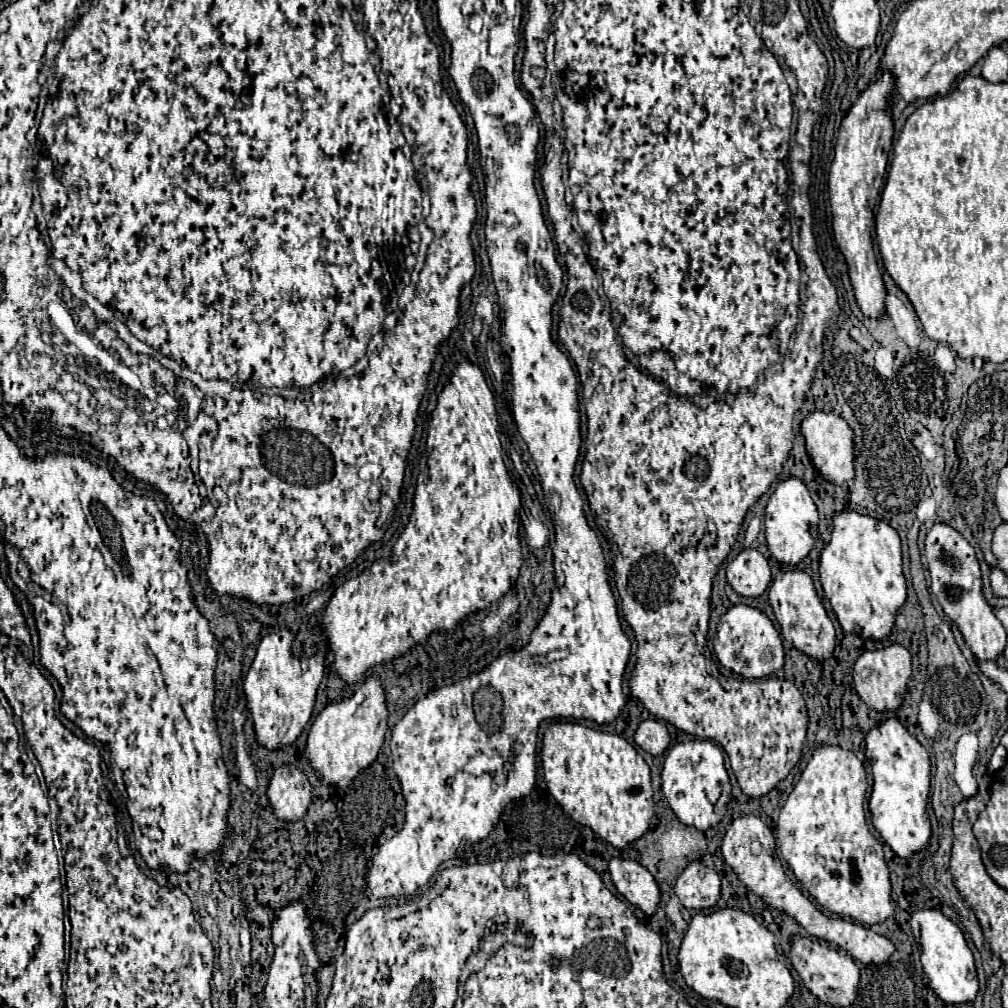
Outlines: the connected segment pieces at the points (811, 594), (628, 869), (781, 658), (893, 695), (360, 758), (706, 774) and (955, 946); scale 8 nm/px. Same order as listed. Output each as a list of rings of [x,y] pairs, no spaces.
[[[801,570],[783,572],[783,576],[775,580],[769,588],[769,602],[773,606],[777,622],[781,624],[781,634],[789,644],[793,644],[797,650],[817,660],[829,660],[833,656],[835,626],[827,616],[827,610],[821,598],[815,592],[813,580],[805,572]]]
[[[613,858],[609,862],[609,872],[619,894],[623,894],[633,906],[643,910],[647,916],[653,916],[657,912],[661,890],[647,868],[635,860]]]
[[[751,606],[729,608],[721,616],[717,636],[715,636],[715,654],[721,666],[745,678],[765,678],[781,670],[785,664],[785,650],[783,650],[781,634],[761,610],[751,608]]]
[[[891,644],[887,648],[879,648],[873,652],[863,652],[855,662],[855,672],[853,672],[855,690],[859,698],[877,712],[891,712],[901,708],[909,678],[911,678],[911,656],[899,644]]]
[[[369,676],[359,690],[337,704],[329,704],[313,722],[305,746],[305,756],[325,784],[347,788],[359,772],[371,766],[385,742],[387,706],[377,676]]]
[[[691,740],[675,744],[663,762],[661,778],[663,794],[669,800],[671,810],[683,824],[695,826],[697,830],[709,830],[723,820],[725,808],[731,800],[731,782],[725,770],[723,752],[717,744],[713,744],[711,740]]]
[[[917,910],[911,916],[911,928],[917,944],[921,946],[921,964],[931,990],[947,1004],[973,1002],[979,990],[979,980],[973,952],[969,950],[963,932],[939,910]]]

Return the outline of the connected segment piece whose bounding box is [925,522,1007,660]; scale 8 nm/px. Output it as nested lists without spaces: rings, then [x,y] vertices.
[[[939,522],[927,534],[925,556],[929,562],[931,590],[937,596],[943,612],[957,624],[957,628],[965,636],[965,642],[971,648],[971,652],[979,660],[997,660],[1007,646],[1005,628],[997,620],[993,608],[983,598],[979,562],[975,558],[975,550],[971,548],[971,544],[965,542],[965,538],[957,530]]]

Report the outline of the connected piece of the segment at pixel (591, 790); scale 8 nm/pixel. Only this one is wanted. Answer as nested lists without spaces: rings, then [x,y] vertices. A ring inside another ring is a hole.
[[[555,722],[543,734],[541,764],[545,772],[545,782],[551,796],[561,804],[561,808],[579,824],[589,826],[597,836],[607,840],[615,848],[627,848],[631,842],[639,840],[651,824],[653,816],[653,786],[651,770],[647,762],[637,754],[637,750],[617,734],[605,734],[581,726],[577,722]]]

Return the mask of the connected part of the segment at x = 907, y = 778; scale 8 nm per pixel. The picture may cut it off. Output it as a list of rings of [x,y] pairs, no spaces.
[[[889,718],[867,734],[865,756],[873,770],[873,792],[869,800],[871,822],[897,856],[911,858],[925,850],[931,840],[931,824],[927,816],[931,780],[929,754],[897,718]]]

